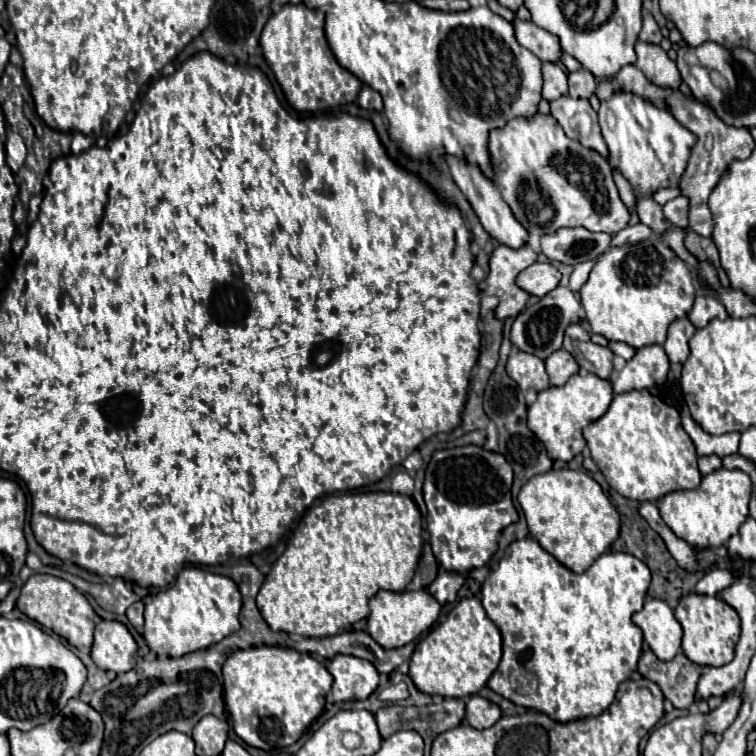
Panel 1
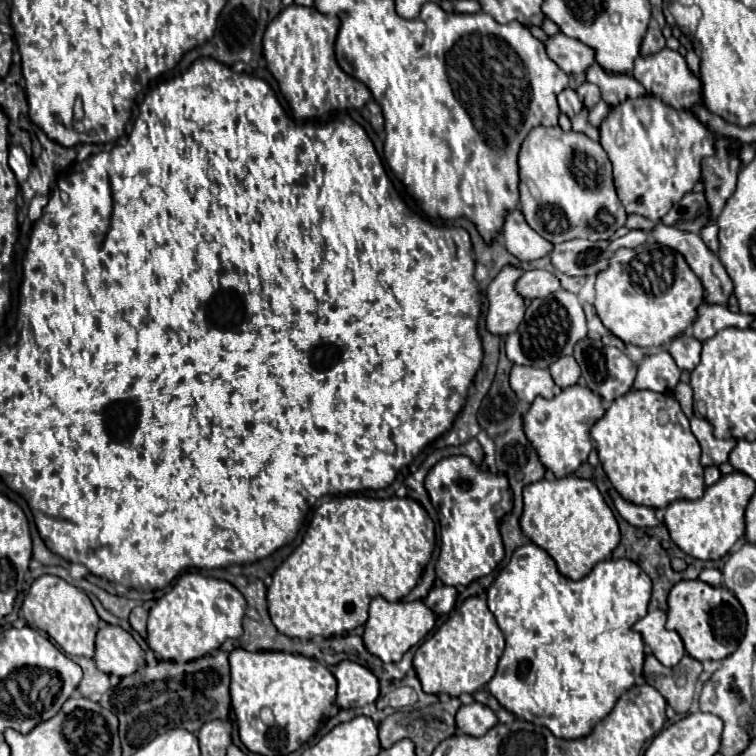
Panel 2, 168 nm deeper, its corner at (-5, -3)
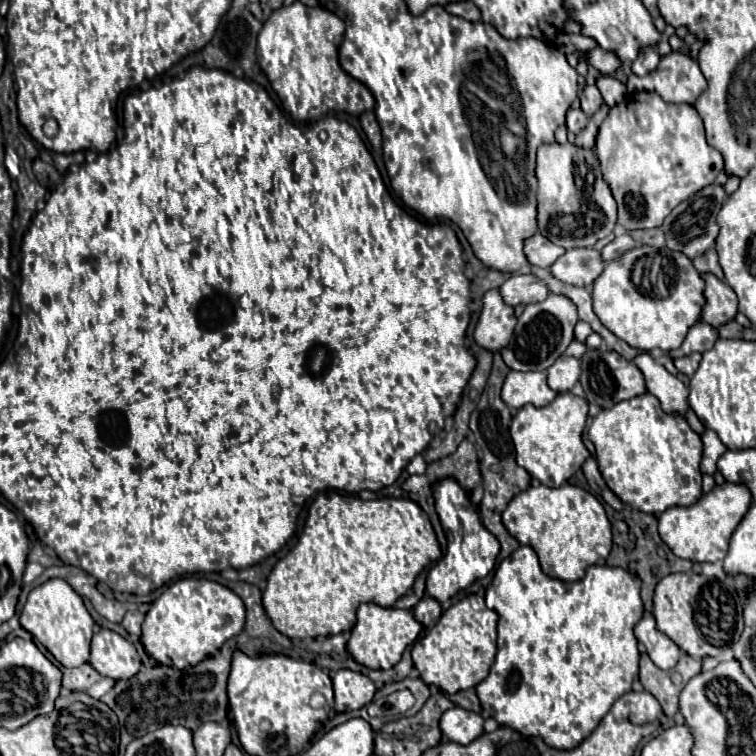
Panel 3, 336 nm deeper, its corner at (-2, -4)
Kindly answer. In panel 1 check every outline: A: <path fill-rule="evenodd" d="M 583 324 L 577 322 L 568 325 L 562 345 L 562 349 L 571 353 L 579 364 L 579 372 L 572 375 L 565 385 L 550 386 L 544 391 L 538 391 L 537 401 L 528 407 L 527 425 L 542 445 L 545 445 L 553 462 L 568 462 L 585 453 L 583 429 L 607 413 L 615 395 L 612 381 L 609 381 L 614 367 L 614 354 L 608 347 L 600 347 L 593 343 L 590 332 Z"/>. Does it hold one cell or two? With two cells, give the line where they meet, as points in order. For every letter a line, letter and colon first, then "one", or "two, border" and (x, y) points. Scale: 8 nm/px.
A: two, border (580, 370), (584, 369), (602, 378), (608, 378)

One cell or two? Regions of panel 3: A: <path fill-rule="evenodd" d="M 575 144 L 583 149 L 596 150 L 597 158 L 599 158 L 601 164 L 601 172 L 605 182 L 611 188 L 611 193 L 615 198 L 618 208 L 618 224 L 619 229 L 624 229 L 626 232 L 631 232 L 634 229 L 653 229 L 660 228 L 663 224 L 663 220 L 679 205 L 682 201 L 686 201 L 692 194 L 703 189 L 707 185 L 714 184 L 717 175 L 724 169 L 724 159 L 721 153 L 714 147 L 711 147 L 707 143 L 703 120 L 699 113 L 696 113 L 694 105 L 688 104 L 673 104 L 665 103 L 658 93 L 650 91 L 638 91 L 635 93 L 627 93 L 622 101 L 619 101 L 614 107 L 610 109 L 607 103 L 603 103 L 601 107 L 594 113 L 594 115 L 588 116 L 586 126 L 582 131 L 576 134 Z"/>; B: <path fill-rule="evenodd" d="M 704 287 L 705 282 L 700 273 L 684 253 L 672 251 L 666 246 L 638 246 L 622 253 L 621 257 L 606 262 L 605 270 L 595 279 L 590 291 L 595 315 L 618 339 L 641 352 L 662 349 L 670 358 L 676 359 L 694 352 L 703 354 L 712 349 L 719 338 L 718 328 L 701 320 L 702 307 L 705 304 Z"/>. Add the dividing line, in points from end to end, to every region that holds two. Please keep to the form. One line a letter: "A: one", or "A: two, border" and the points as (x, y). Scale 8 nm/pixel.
A: two, border (610, 109), (598, 127), (594, 149)
B: two, border (700, 320), (697, 320), (688, 329), (682, 343), (667, 353)

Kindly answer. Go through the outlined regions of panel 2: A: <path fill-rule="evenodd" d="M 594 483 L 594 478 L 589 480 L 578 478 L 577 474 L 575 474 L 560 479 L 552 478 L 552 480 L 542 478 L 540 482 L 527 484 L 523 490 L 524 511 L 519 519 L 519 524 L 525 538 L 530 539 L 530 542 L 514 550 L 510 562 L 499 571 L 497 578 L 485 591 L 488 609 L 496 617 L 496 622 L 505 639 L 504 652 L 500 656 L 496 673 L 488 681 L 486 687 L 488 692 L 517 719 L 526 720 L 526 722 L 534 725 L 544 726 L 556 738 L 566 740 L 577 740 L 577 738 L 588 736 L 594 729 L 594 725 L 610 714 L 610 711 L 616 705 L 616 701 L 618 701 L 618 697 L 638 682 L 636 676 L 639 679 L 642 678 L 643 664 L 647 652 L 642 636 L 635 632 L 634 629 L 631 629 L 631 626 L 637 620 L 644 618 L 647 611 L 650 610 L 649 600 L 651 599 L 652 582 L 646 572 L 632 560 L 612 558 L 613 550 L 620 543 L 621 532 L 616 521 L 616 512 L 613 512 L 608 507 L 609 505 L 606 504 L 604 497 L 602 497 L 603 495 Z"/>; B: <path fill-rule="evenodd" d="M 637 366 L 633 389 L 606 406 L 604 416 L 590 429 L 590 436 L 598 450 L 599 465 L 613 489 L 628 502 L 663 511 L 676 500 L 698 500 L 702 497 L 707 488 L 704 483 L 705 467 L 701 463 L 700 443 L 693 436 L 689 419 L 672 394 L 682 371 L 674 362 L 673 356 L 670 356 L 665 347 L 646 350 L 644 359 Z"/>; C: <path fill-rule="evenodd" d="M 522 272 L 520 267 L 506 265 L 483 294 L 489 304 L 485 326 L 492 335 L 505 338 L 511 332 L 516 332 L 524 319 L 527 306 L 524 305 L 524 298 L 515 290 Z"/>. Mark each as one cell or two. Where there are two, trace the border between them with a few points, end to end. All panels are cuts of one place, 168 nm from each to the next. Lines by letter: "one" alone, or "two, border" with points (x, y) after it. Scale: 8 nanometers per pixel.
A: two, border (530, 541), (547, 554), (561, 573), (574, 580), (585, 575), (598, 561), (611, 558)
B: two, border (633, 389), (644, 388), (671, 393)
C: one

